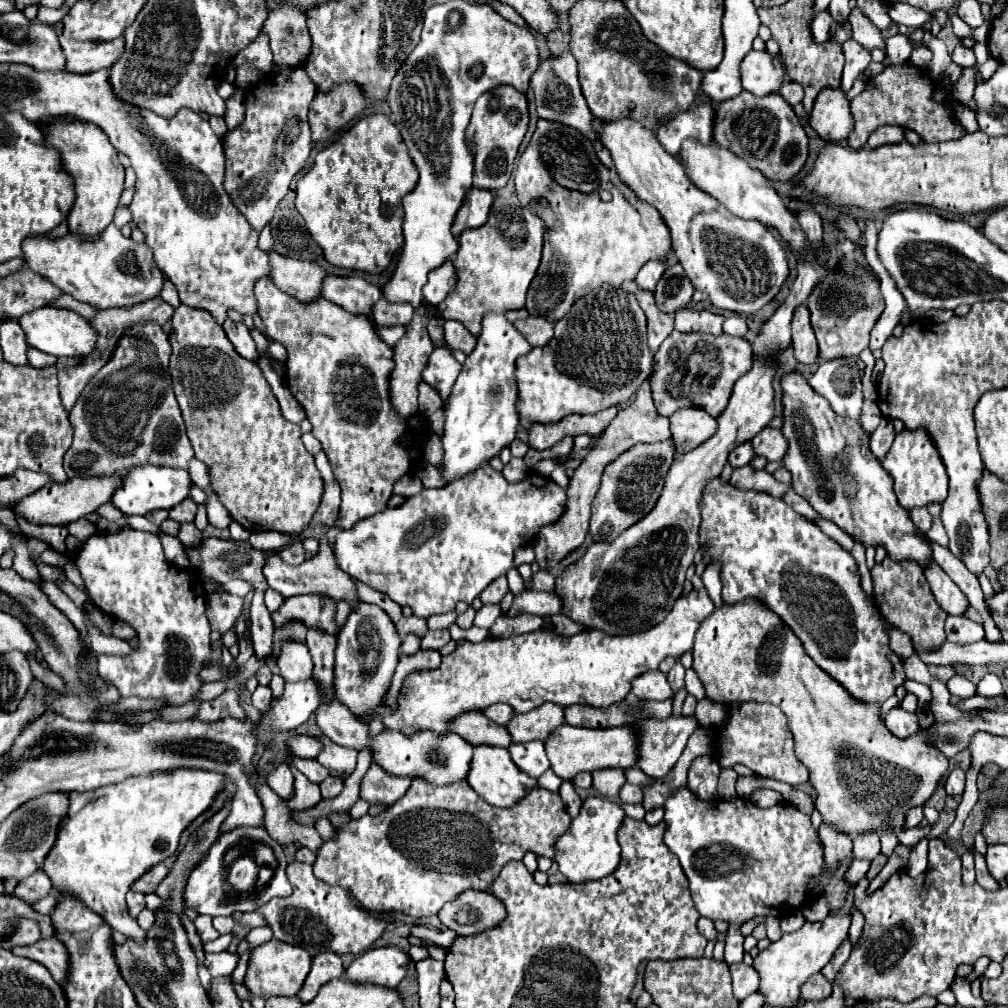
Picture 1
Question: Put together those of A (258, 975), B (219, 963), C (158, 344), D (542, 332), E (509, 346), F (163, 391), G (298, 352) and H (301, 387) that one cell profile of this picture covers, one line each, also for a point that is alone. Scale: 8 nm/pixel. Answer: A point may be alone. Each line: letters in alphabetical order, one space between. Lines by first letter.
A
B
C F
D
E
G H

